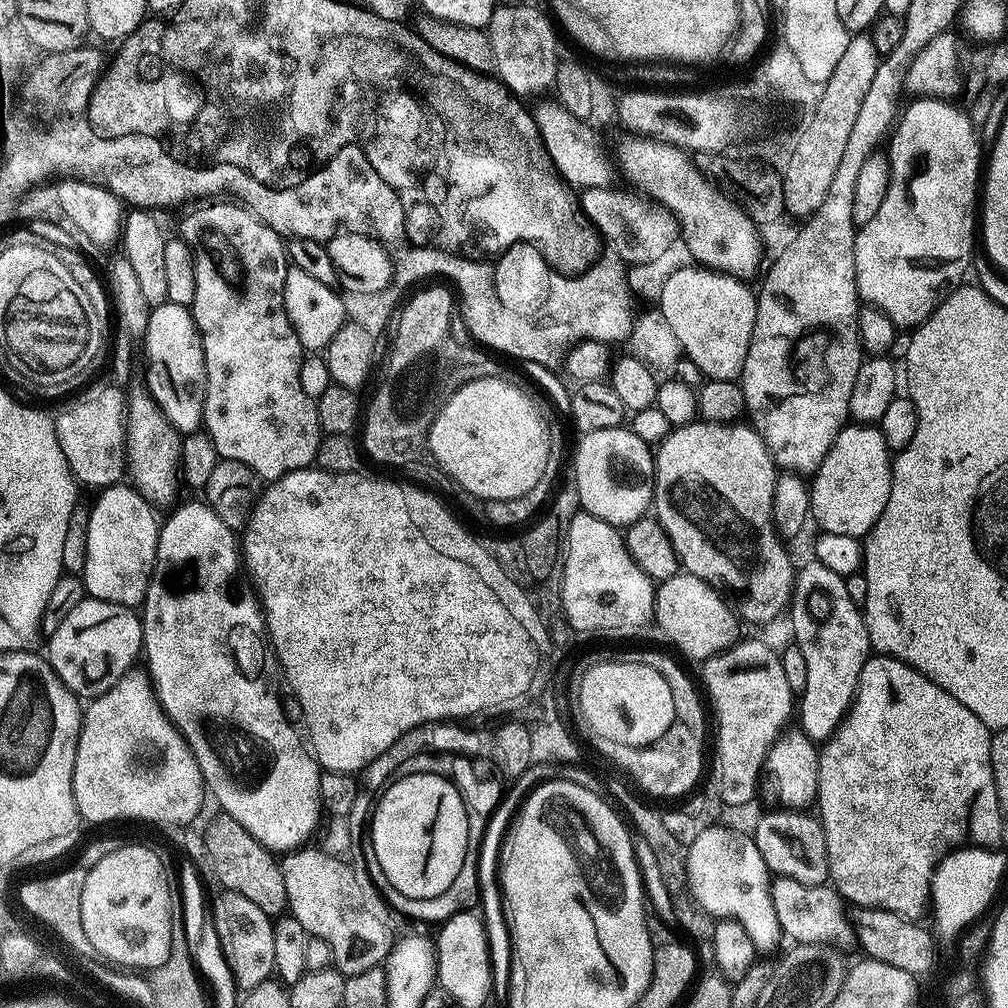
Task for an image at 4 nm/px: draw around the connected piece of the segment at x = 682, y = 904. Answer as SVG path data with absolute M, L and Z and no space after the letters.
M640 799L636 804L628 804L628 807L623 811L626 813L635 835L639 839L641 836L644 839L645 846L652 851L652 860L656 863L656 872L660 875L661 882L668 884L670 895L676 896L672 900L672 912L676 915L681 930L689 936L689 938L687 937L689 941L697 940L698 943L704 944L704 946L711 945L717 921L709 916L700 904L692 899L691 895L685 894L688 882L688 858L685 841L673 832L669 821L667 824L654 809L647 808L647 803L643 799Z

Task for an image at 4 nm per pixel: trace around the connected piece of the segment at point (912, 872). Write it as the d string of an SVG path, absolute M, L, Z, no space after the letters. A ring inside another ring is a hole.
M879 654L869 655L868 661L862 666L862 674L856 683L856 696L852 706L844 715L836 731L823 741L819 749L820 769L818 770L818 819L824 825L826 850L828 851L828 875L831 887L835 888L849 905L858 904L861 909L880 909L904 916L908 920L919 921L920 915L930 908L932 895L932 876L941 860L950 852L965 846L973 848L995 849L996 844L1004 836L1006 817L1000 812L998 790L992 773L992 737L993 733L978 718L958 702L958 698L950 698L942 686L934 686L930 678L926 678L909 664L896 660L892 656Z

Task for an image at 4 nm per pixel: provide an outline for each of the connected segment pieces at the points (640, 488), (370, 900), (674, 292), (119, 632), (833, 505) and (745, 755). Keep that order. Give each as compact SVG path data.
M628 426L585 432L579 439L574 485L579 507L594 518L617 526L631 526L645 519L653 507L656 490L653 449Z
M304 846L299 850L293 850L279 861L280 871L284 873L284 885L286 886L286 908L308 932L309 936L322 938L326 946L330 946L332 963L337 972L345 978L354 974L362 974L362 970L383 965L389 959L394 947L392 940L392 918L394 912L389 908L388 901L378 889L372 885L372 880L364 872L355 872L348 865L347 859L331 856L316 846Z
M700 266L676 268L665 278L658 307L668 323L667 331L707 379L741 379L756 325L756 296L748 287L733 276Z
M85 598L62 618L58 630L48 637L46 659L58 678L77 698L95 698L110 690L126 673L133 671L136 655L144 647L144 626L133 609Z
M849 423L836 437L810 480L810 516L821 533L867 537L890 498L892 462L879 427Z
M763 639L743 640L702 664L704 684L716 711L716 756L720 759L718 787L723 807L728 810L740 808L755 798L756 783L759 780L761 783L768 747L789 723L788 715L794 712L794 694L790 682L786 682L781 653L770 650Z

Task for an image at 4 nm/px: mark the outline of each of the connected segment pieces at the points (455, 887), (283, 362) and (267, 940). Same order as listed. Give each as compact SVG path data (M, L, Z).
M426 751L406 758L406 762L402 762L399 767L399 771L404 774L412 772L435 772L451 780L452 785L458 790L458 794L466 806L466 814L468 815L468 837L466 838L468 849L466 850L466 858L462 858L462 870L458 870L458 878L454 878L454 882L442 894L438 894L432 898L432 918L428 922L432 926L439 925L459 912L475 909L480 900L482 877L480 877L480 852L476 847L483 842L484 831L488 828L488 816L484 813L484 786L490 790L491 796L496 798L500 794L499 782L501 783L501 781L499 779L496 779L497 781L488 780L484 784L483 778L476 773L476 768L472 764L475 763L466 756L452 756L448 752Z
M220 202L209 203L212 204L209 208L200 208L189 218L189 234L187 233L189 237L196 236L199 234L200 228L204 228L200 232L200 249L197 247L194 252L196 293L194 294L194 302L190 305L190 311L196 320L196 328L200 331L200 341L204 347L206 378L208 379L208 385L204 391L204 422L202 428L214 442L219 459L242 462L242 466L250 466L250 470L254 470L261 481L271 482L278 479L279 476L285 476L288 472L309 467L315 461L316 451L322 439L316 401L311 400L302 390L301 384L298 383L298 370L305 358L306 350L301 346L300 339L292 328L292 324L288 321L288 315L284 309L284 283L286 282L290 261L285 241L274 230L270 230L270 226L266 226L257 216L253 216L247 207L236 202L233 202L234 204L216 203Z
M227 890L217 891L217 896L210 900L210 928L214 940L220 943L219 955L228 963L232 979L237 989L247 990L270 979L274 972L274 934L273 921L268 913L263 912L250 898Z

